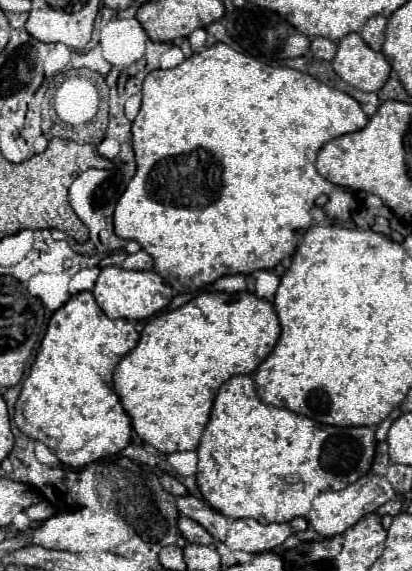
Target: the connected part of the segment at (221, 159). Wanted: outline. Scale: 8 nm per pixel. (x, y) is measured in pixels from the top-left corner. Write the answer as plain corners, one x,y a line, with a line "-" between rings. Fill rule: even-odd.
215,42
207,46
201,52
195,52
189,56
183,64
171,68
171,70
153,70
142,84
142,106
137,118
132,122
132,147
135,148
135,162
137,165
135,176
127,184
127,190
117,202
113,220
115,220
115,232
119,238
125,240
137,240
141,246
153,256
155,270
161,278
165,278
177,292
197,290
205,284
215,284
219,278
227,274
253,274
261,268
269,270
275,268
281,258
293,256
297,246
301,244
305,232
315,224
325,220
325,212
319,208
315,200
321,194
331,194
337,190
337,186
325,178
319,176
315,168
315,156
319,148
329,142
331,138
337,138
347,132
357,132
365,128
365,112
361,104
351,98
349,94
335,90
319,80
315,80
309,74
303,74
295,68
288,68
276,63
268,63
261,56
251,56
246,52
239,52
229,48
223,42

